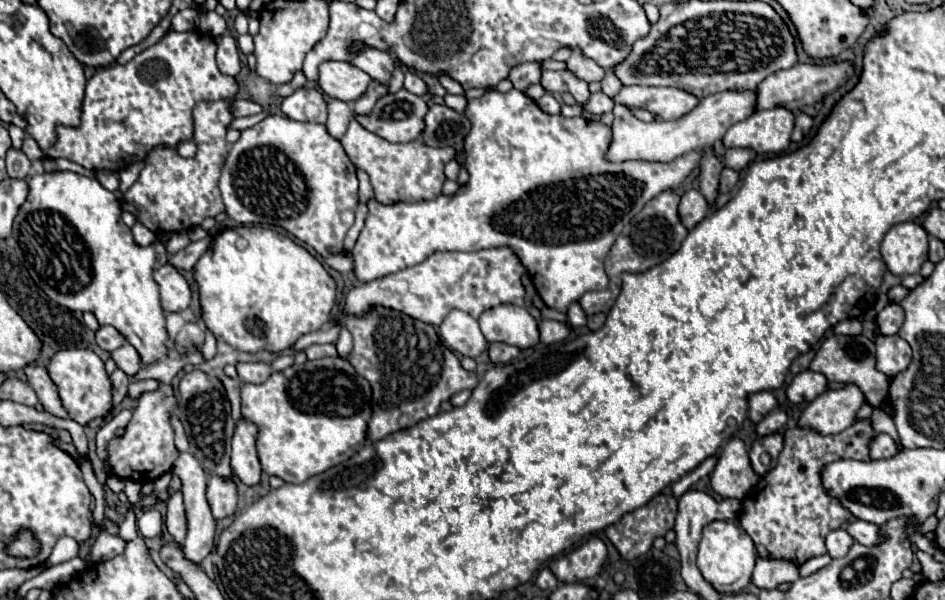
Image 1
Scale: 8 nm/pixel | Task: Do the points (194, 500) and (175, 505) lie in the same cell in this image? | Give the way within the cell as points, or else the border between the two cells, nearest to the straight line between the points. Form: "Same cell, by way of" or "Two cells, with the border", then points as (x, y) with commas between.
Two cells, with the border (180, 545), (182, 545), (182, 543), (184, 542), (187, 533), (185, 507), (181, 491)

